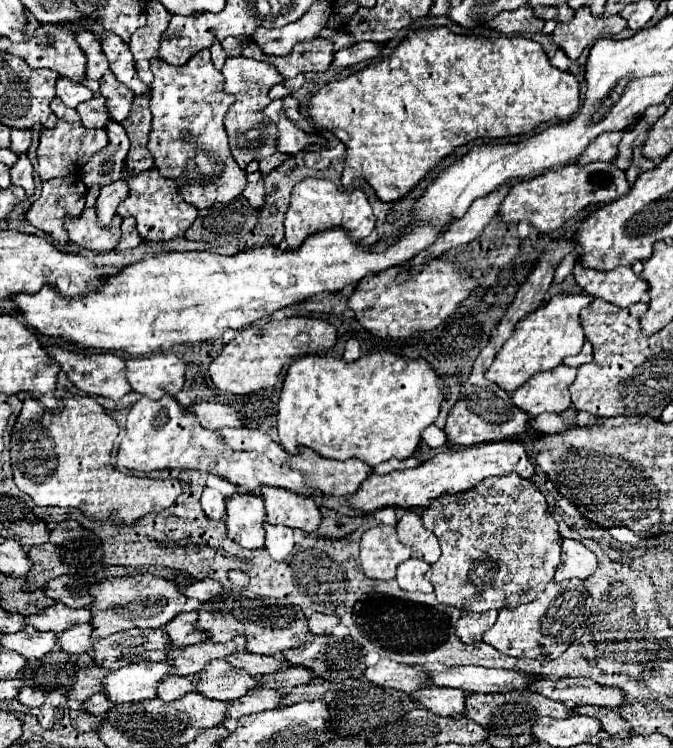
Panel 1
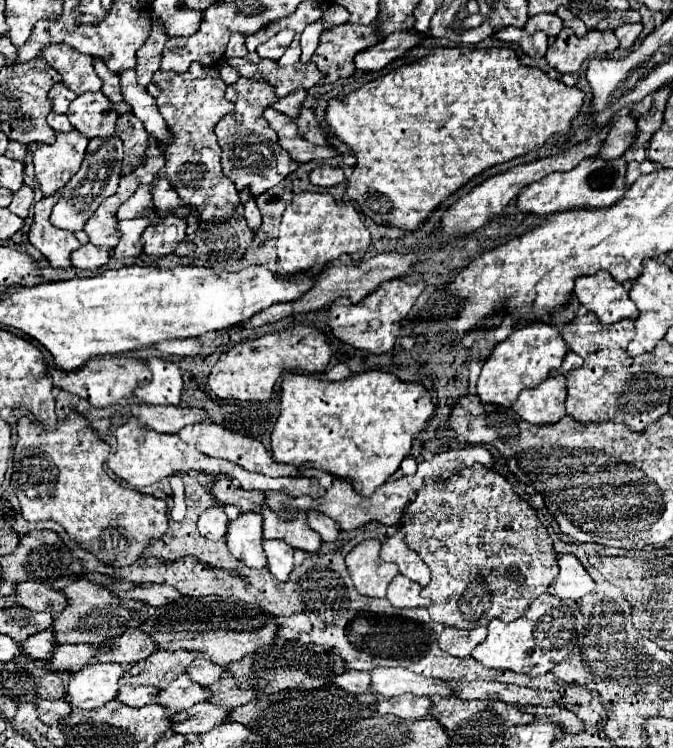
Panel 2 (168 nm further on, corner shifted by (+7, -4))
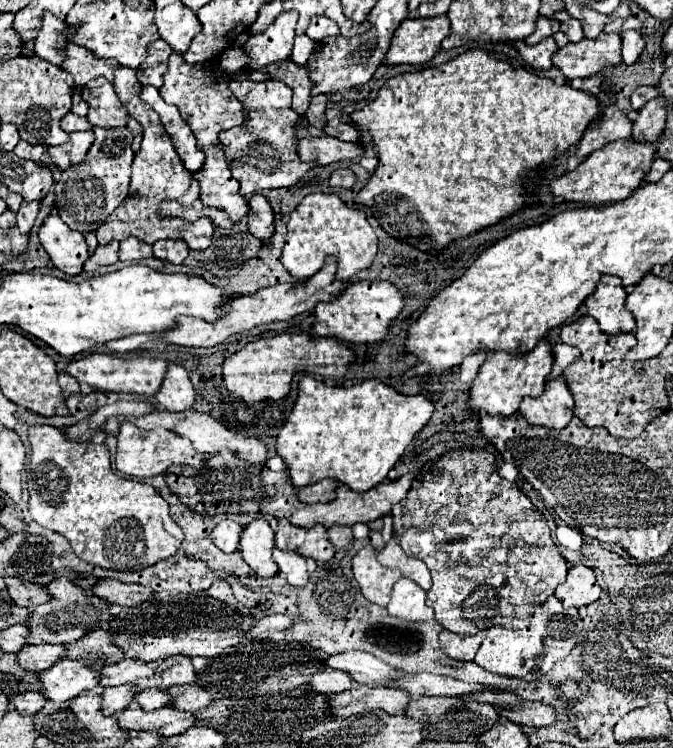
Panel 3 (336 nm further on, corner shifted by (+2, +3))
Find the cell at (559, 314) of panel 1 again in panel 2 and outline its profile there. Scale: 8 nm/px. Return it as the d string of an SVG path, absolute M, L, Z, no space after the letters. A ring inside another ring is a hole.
M543 321L529 323L525 327L513 329L507 341L499 343L491 357L485 361L479 381L477 381L477 395L481 403L499 405L499 407L511 407L521 389L537 387L541 381L549 377L551 369L561 367L567 353L567 345L563 337L559 335L559 327L547 325Z

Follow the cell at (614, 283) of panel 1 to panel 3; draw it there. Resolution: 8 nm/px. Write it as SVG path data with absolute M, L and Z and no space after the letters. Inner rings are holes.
M604 274L596 290L584 300L588 302L588 314L596 318L600 330L606 334L634 332L636 320L626 308L626 292L618 276Z

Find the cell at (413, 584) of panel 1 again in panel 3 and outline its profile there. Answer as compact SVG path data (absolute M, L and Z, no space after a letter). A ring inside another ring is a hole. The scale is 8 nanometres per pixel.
M400 578L394 584L388 612L396 616L404 616L408 620L432 620L434 612L430 606L426 606L426 592L412 580Z

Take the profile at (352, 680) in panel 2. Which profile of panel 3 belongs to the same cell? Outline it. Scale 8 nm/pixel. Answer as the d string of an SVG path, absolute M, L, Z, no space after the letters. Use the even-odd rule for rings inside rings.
M324 670L312 676L310 680L314 692L322 692L322 694L338 694L338 692L350 690L352 682L354 682L352 676L342 670Z

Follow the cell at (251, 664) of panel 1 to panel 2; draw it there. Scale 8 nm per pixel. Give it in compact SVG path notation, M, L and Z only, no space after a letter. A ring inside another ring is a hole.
M197 657L197 659L191 663L191 667L187 667L185 673L187 673L191 679L195 679L195 683L199 683L199 685L211 685L211 683L215 683L217 679L221 679L223 667L211 663L211 661L205 659L205 657Z

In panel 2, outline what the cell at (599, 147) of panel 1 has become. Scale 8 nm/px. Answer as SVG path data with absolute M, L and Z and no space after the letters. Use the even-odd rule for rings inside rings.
M627 115L627 117L619 117L615 121L615 125L611 127L607 139L605 139L605 145L601 147L599 155L601 159L615 159L615 157L621 157L635 141L635 135L637 135L637 121L635 117Z

